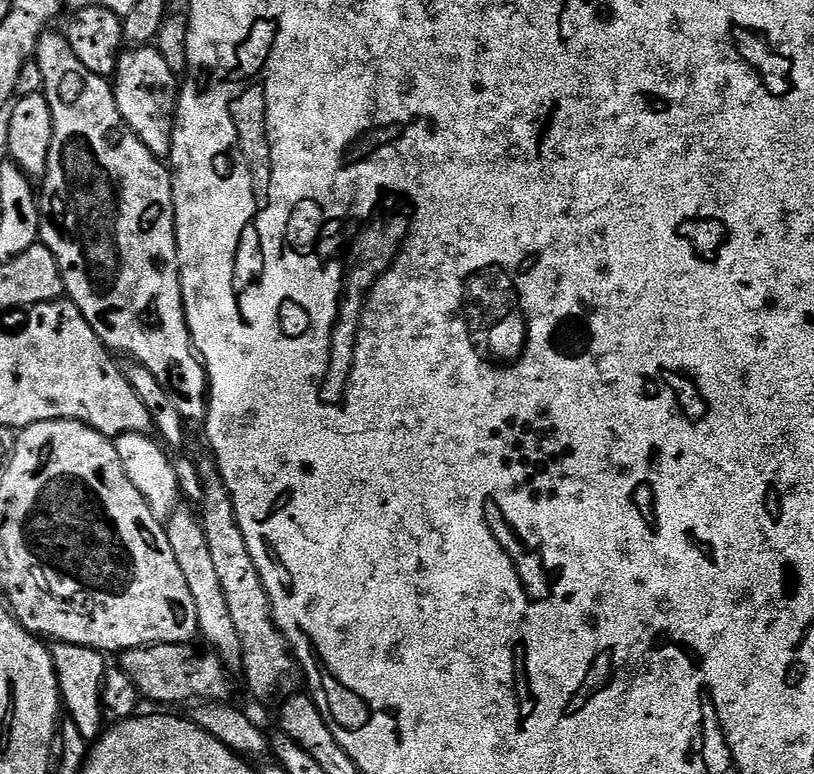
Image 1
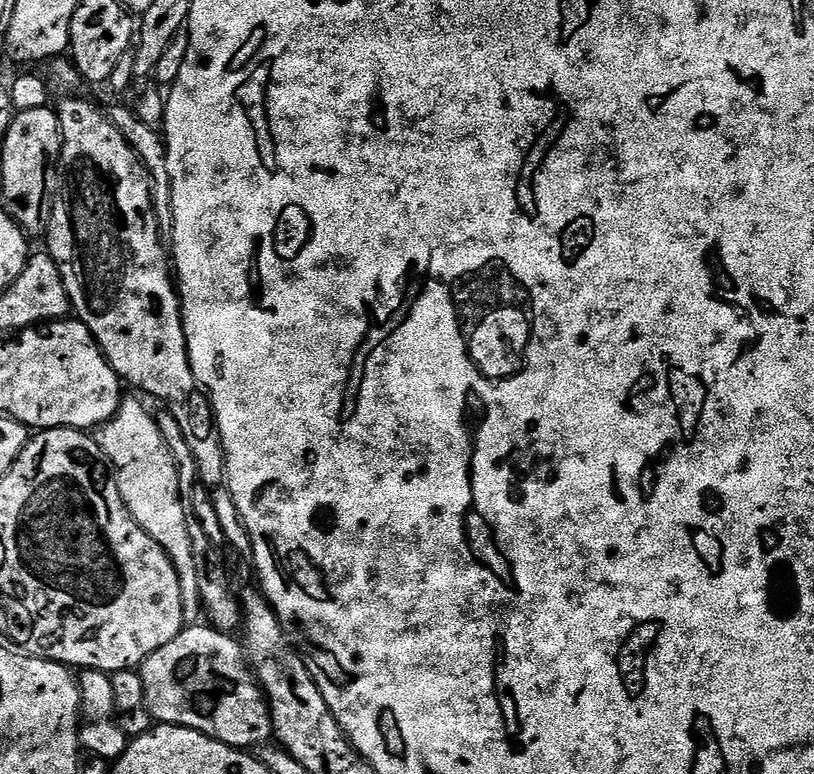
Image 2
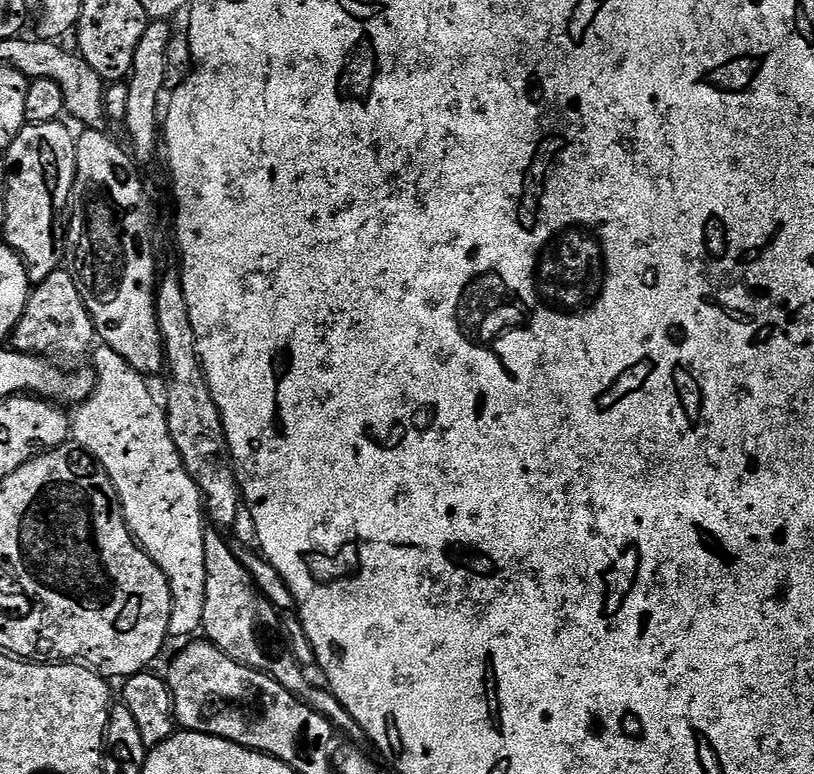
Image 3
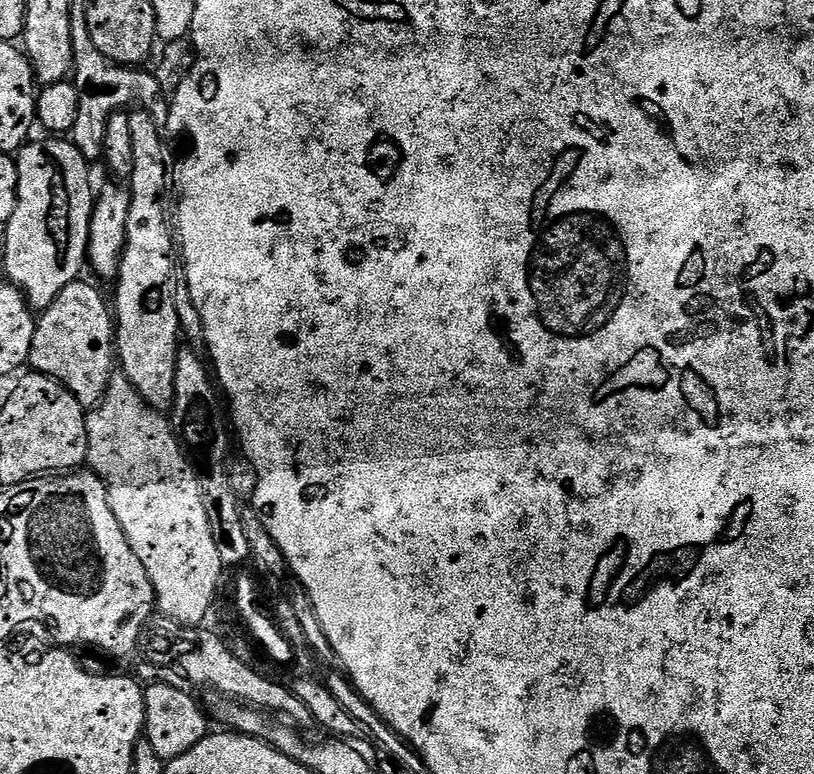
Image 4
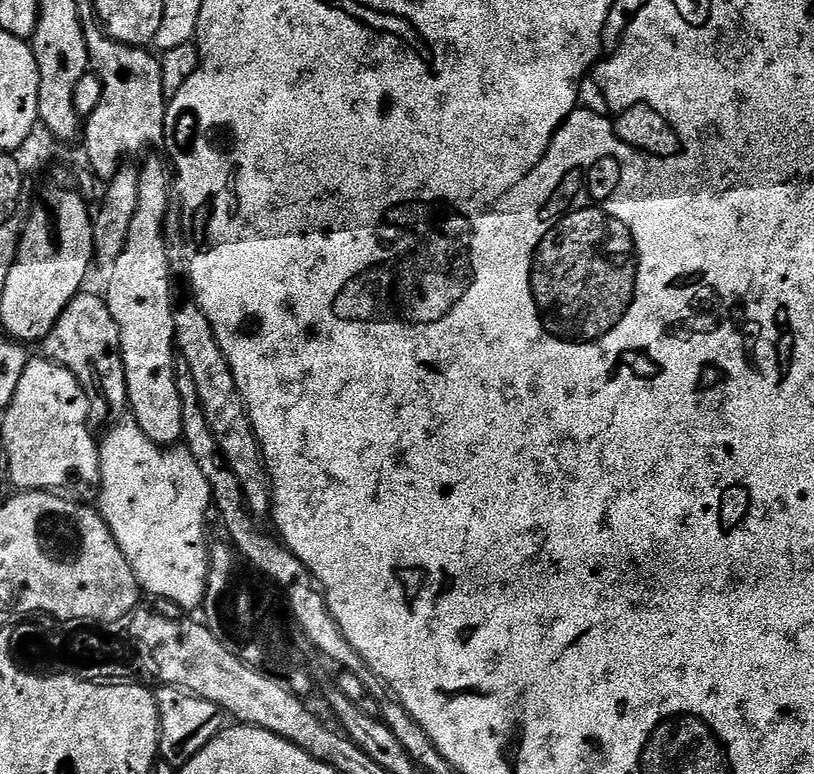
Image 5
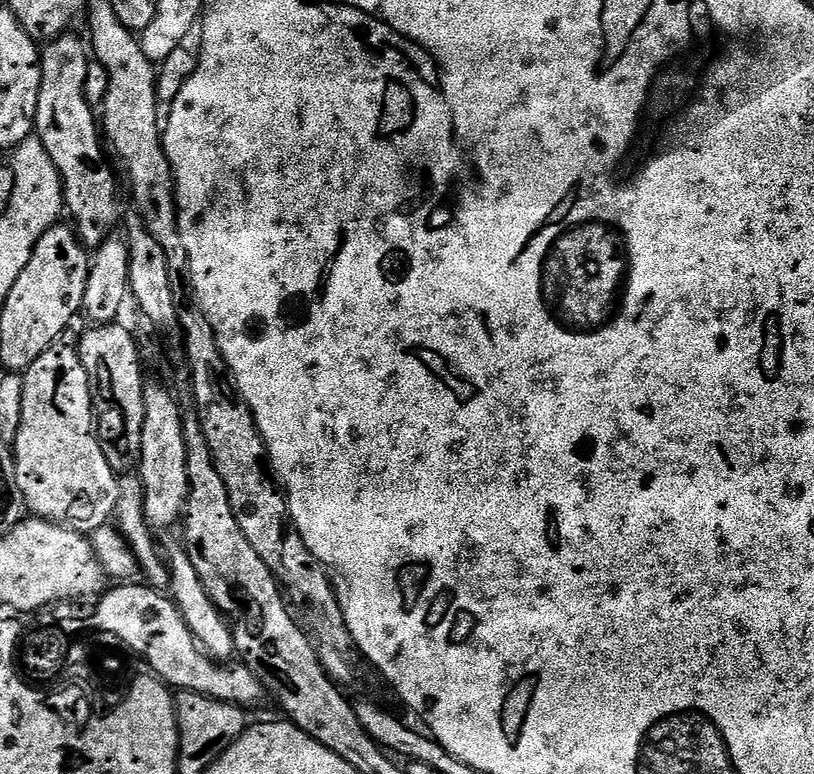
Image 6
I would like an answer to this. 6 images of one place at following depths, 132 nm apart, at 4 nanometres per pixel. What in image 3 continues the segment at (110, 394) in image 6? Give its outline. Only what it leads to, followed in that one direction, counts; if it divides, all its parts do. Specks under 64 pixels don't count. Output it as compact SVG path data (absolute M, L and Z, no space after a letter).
M61 270L50 274L29 292L26 310L12 331L10 344L18 352L31 352L33 356L47 356L65 362L80 360L84 355L85 359L97 340L96 323L86 310L86 302L82 302L82 294L78 294L72 273Z

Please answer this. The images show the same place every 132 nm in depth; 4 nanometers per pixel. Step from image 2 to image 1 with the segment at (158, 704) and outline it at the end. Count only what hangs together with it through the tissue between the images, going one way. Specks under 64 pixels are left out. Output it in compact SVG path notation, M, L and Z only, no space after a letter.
M189 642L187 644L150 644L146 648L127 648L125 652L119 653L118 667L127 674L130 682L134 682L134 686L145 701L153 700L156 704L184 704L187 700L192 700L191 702L227 701L230 675L225 671L216 653L205 650L203 647L195 648L196 646L195 643Z

